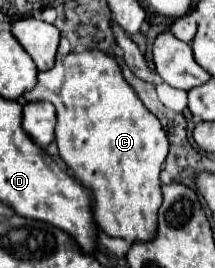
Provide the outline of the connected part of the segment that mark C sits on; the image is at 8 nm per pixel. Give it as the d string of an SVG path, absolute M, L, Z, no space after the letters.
M83 50L67 56L57 54L55 66L47 72L37 74L37 84L31 92L25 92L27 102L47 100L57 110L55 142L59 146L61 160L71 168L73 176L91 192L91 206L97 226L113 238L123 238L129 244L149 242L157 234L157 210L161 206L161 184L159 172L167 158L169 142L157 120L131 86L121 76L121 68L105 52Z

